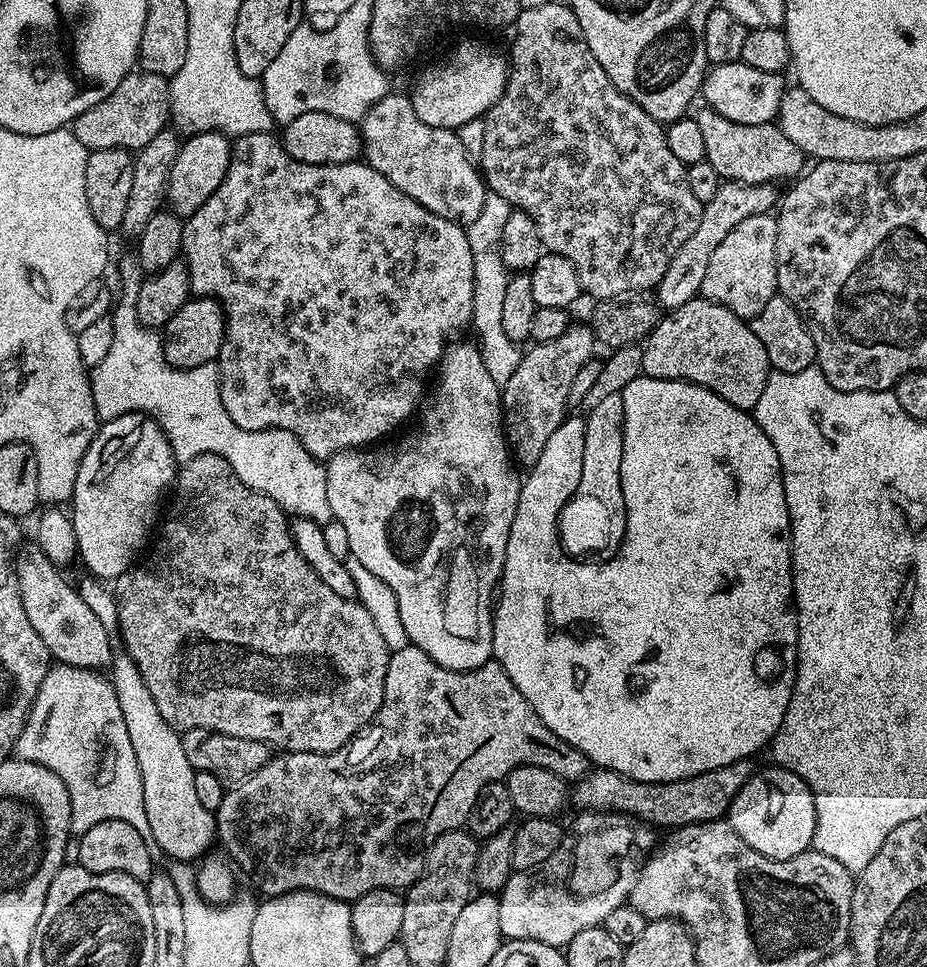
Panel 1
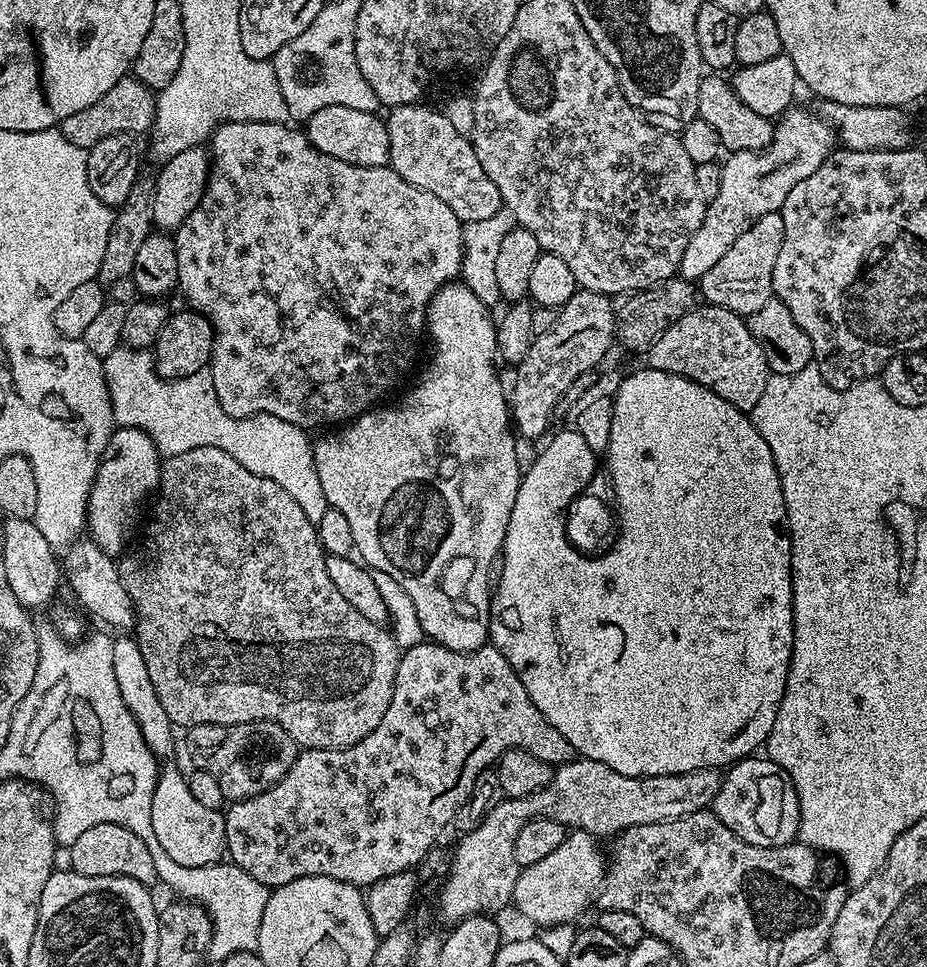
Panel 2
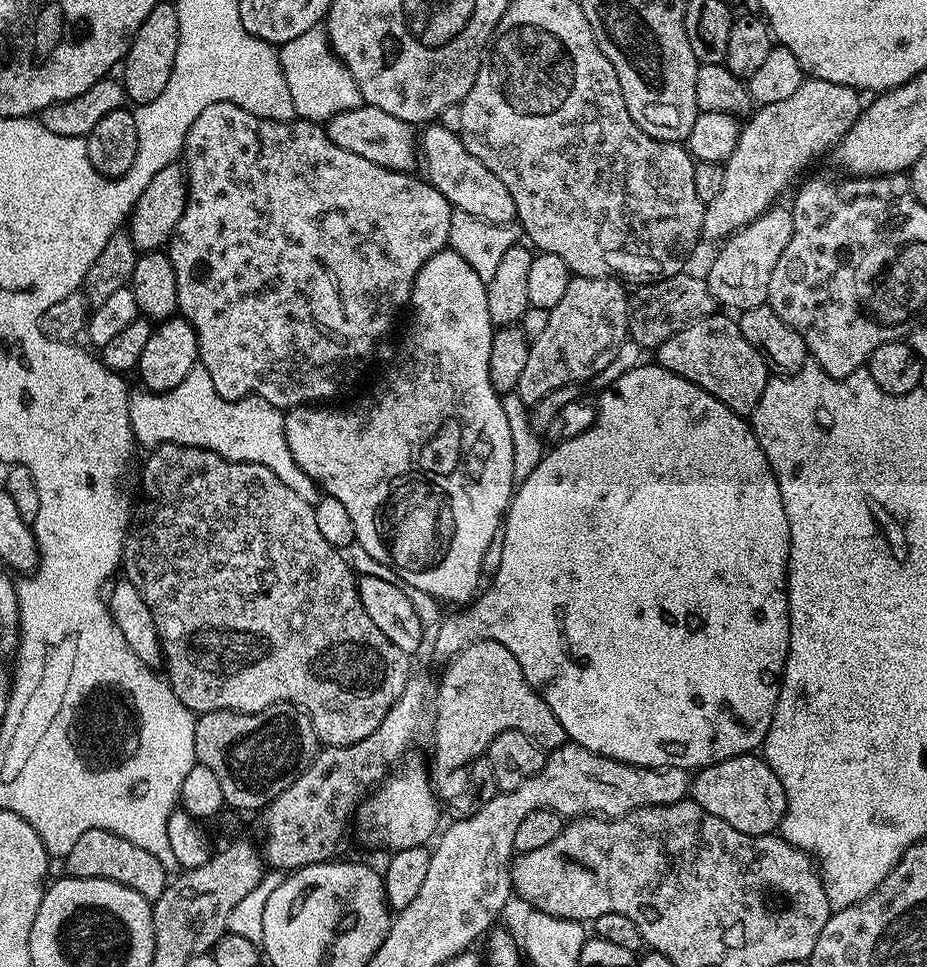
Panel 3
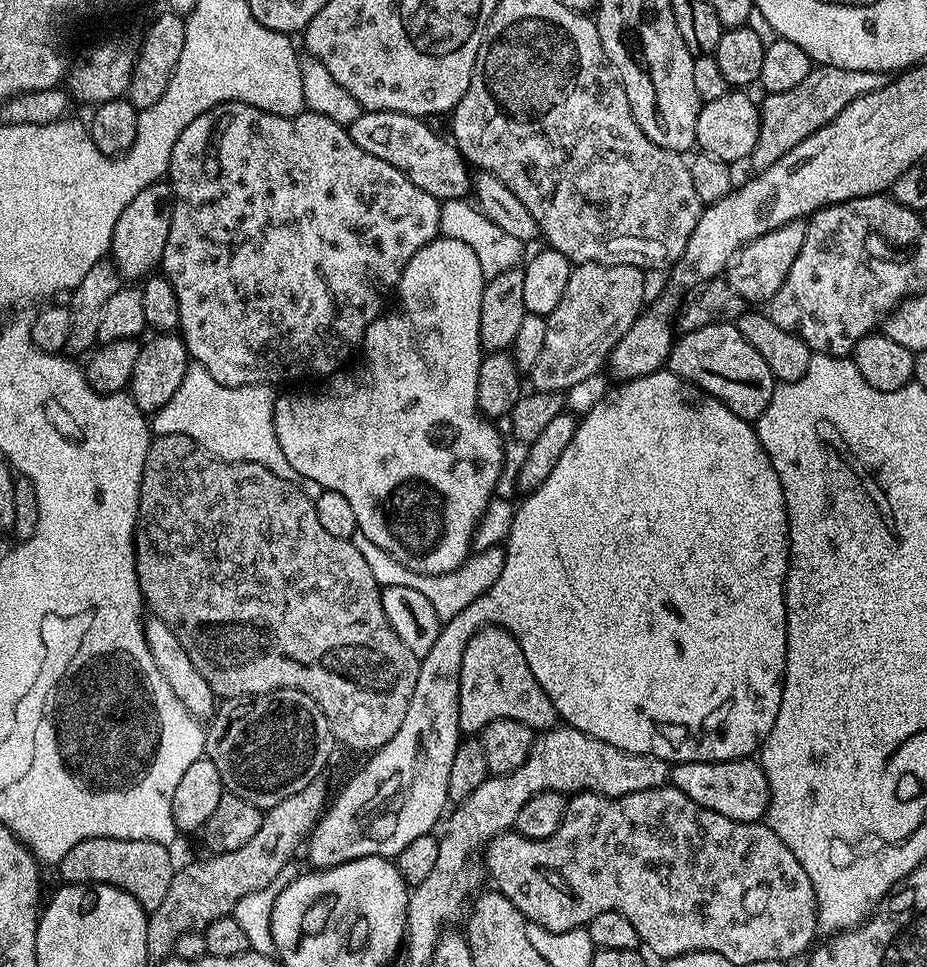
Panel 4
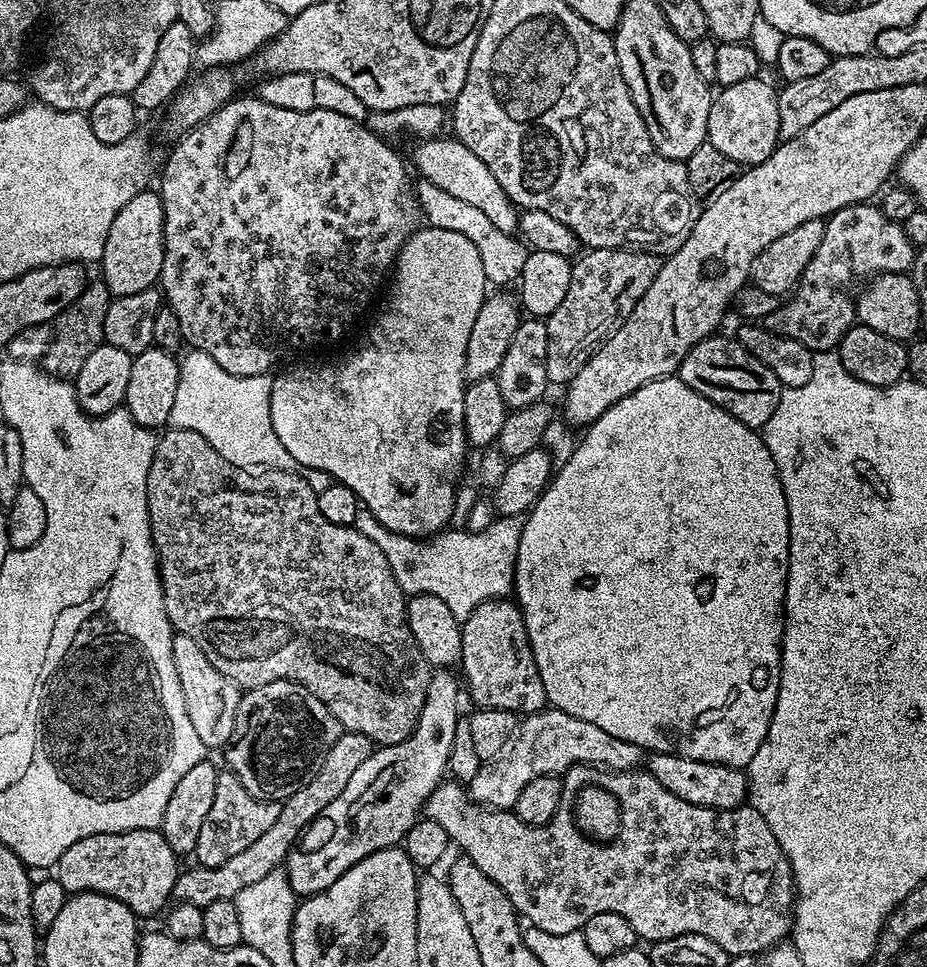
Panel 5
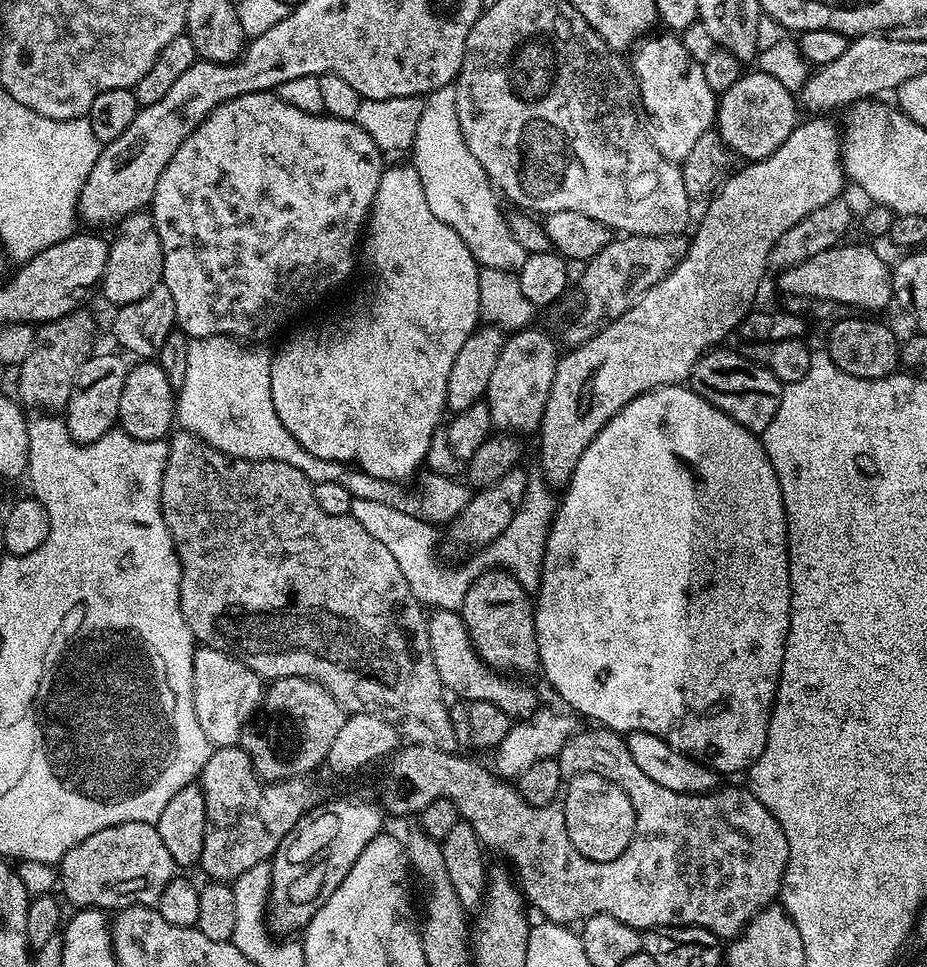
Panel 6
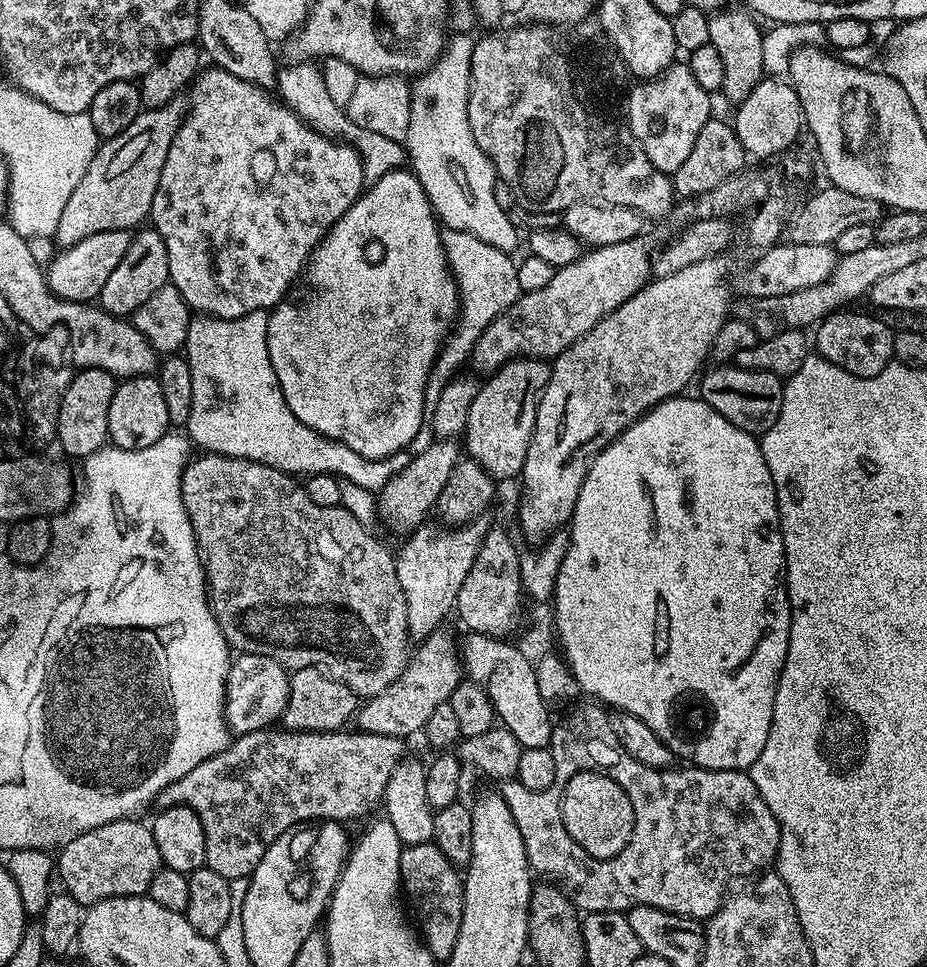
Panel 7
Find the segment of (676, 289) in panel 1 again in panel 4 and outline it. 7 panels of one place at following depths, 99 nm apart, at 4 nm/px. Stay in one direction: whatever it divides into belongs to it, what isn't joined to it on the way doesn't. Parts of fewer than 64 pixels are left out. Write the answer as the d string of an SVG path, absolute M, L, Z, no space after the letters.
M816 66L813 67L809 76L802 78L802 82L798 82L798 86L794 86L794 90L767 93L763 97L765 99L764 104L762 100L762 103L759 105L760 129L758 130L758 140L750 157L750 164L753 164L753 169L768 168L774 162L778 162L778 158L782 158L782 154L794 150L794 146L798 146L798 142L810 138L810 134L814 134L814 130L818 130L824 124L830 123L850 102L854 102L854 98L858 98L862 94L870 94L874 90L886 86L889 79L889 73L886 72L842 70L841 68Z

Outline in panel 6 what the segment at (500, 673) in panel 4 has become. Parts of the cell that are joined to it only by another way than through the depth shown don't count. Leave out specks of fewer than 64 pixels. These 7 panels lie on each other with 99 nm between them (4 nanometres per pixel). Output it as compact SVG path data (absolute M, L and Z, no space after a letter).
M489 570L483 572L466 590L466 598L459 608L460 619L472 639L472 647L484 659L489 668L505 674L524 674L520 672L537 671L540 668L538 642L534 630L534 600L522 585L509 572L503 570Z

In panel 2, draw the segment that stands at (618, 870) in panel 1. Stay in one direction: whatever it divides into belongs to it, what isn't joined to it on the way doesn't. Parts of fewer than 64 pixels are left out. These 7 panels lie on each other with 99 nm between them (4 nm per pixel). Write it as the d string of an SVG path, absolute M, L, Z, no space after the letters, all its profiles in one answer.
M579 830L569 831L568 837L554 850L554 854L549 854L547 858L542 858L542 862L534 862L534 866L520 869L520 877L514 886L512 904L528 920L533 920L539 926L551 926L573 923L575 916L580 916L597 899L598 893L604 887L606 879L606 856L600 853L597 837L591 836L589 832Z

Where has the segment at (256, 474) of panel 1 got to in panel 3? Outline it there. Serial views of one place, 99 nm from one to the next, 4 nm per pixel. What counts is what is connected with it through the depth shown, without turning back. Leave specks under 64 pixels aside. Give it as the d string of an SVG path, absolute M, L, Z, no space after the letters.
M194 367L174 390L165 392L133 391L128 397L130 402L130 422L132 435L137 445L145 444L151 450L160 444L185 444L187 448L205 448L216 452L227 460L237 460L243 464L266 466L274 470L298 498L315 506L322 493L294 462L290 446L286 444L284 412L261 396L247 396L244 400L227 400L214 390L210 374L202 367Z

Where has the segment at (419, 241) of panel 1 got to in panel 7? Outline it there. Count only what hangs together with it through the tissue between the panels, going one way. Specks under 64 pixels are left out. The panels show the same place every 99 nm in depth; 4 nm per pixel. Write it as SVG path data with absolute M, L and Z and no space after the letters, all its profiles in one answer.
M205 67L192 81L191 92L192 104L190 100L184 113L184 120L174 134L174 142L170 142L170 154L166 154L166 166L162 166L162 178L158 178L158 190L154 194L150 217L151 227L156 229L162 242L166 242L168 279L186 298L189 308L196 314L233 320L251 312L271 310L292 291L294 285L301 279L312 252L323 242L324 235L334 226L334 222L338 222L338 218L342 218L342 214L346 214L346 210L350 210L350 206L354 206L354 202L364 191L366 187L364 162L360 158L360 153L351 144L318 134L303 124L298 114L287 104L277 97L276 101L271 96L273 95L271 91L260 88L256 83L243 81L242 78L235 77L222 68Z

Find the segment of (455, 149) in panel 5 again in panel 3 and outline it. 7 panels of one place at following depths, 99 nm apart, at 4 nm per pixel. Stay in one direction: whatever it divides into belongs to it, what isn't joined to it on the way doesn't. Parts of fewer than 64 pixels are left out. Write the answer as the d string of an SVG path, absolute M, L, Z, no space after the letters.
M361 103L359 108L333 116L327 121L326 131L334 146L342 146L342 150L350 150L350 154L358 154L358 158L366 158L366 162L374 162L386 170L411 173L415 164L417 167L418 140L413 125L394 118L394 114L386 114L386 110Z

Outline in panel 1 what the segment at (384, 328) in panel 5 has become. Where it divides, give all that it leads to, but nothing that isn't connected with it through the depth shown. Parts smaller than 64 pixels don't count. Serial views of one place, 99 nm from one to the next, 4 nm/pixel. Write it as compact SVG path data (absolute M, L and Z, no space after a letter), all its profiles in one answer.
M475 343L456 344L444 353L439 365L440 377L436 380L436 389L431 389L422 411L419 413L420 429L404 436L392 452L372 452L376 450L349 450L339 452L326 464L326 498L330 502L332 519L342 524L350 542L351 559L357 564L366 566L374 578L386 582L398 602L398 614L402 618L402 626L408 635L408 644L422 650L434 663L451 672L469 672L478 666L489 663L493 659L492 650L492 618L494 615L494 597L498 592L500 577L504 575L504 559L506 558L506 542L510 538L510 526L514 522L514 514L518 510L521 477L512 473L513 461L508 451L508 441L504 434L504 413L502 411L501 385L486 374L482 362L482 354Z

